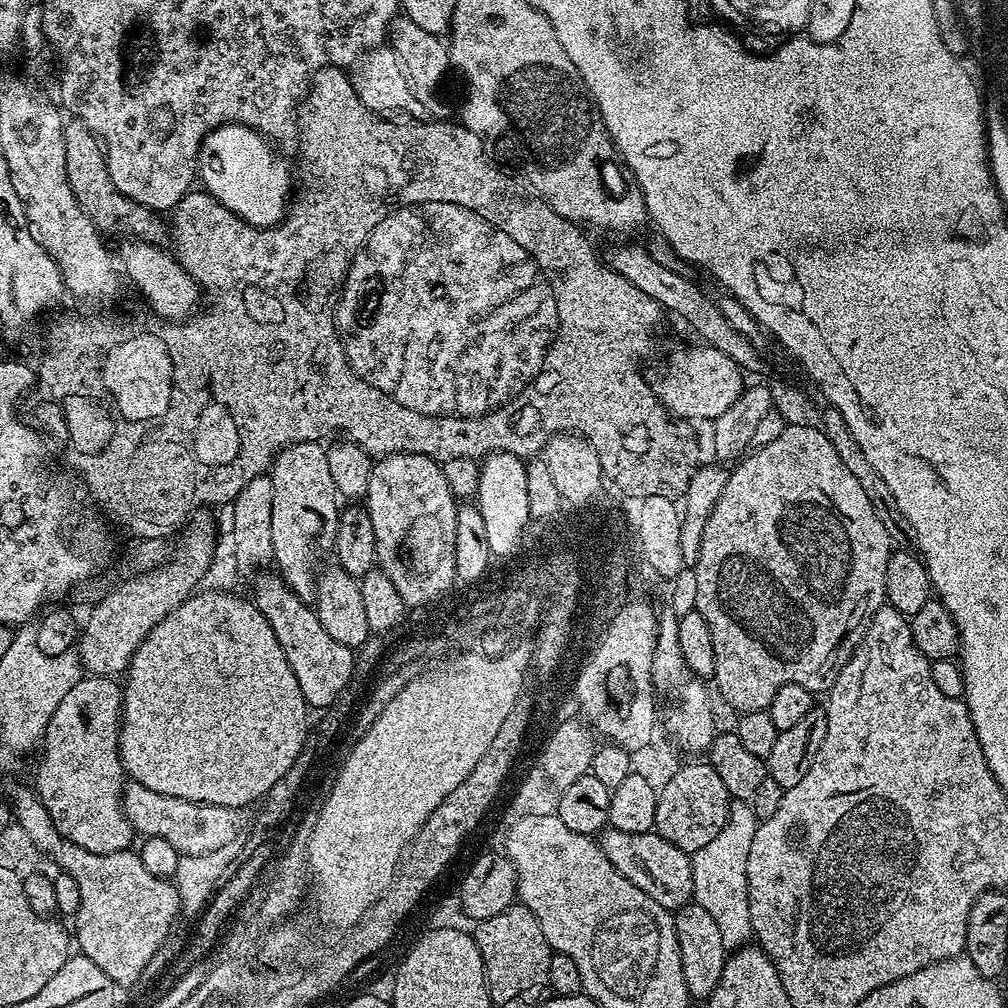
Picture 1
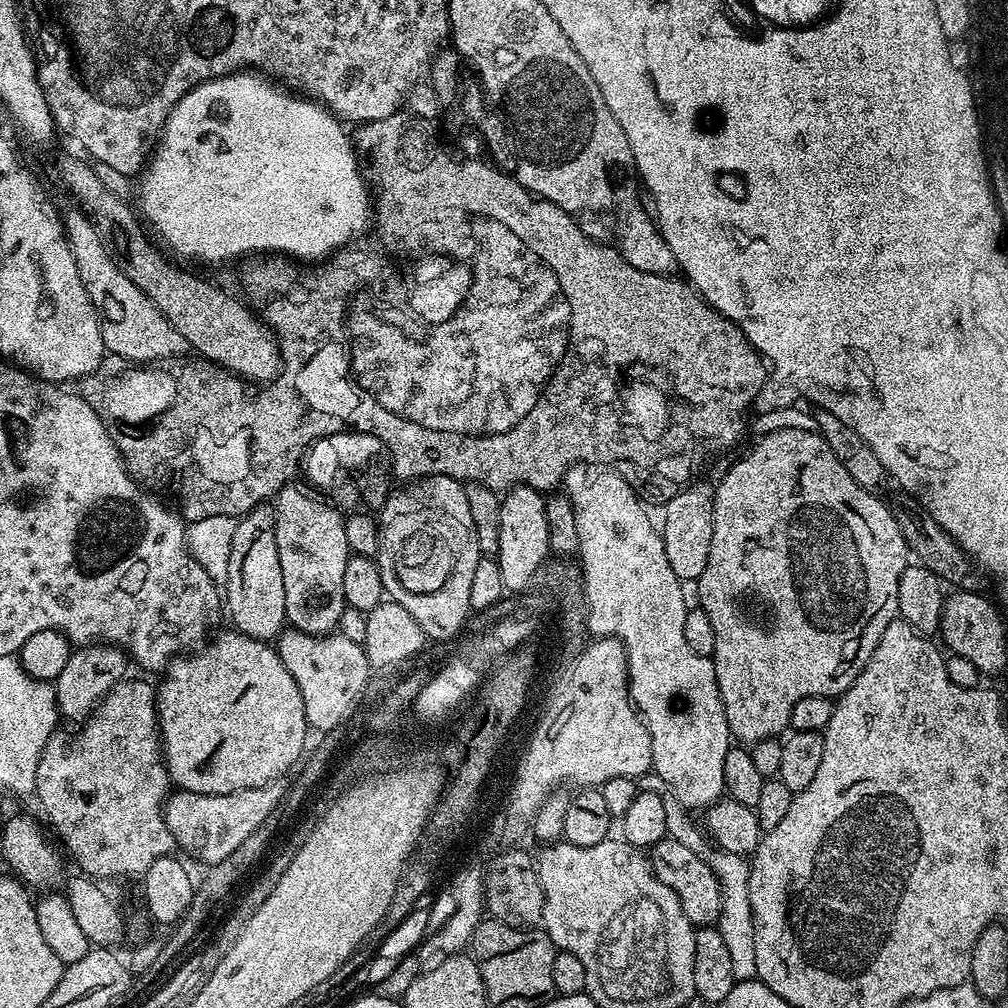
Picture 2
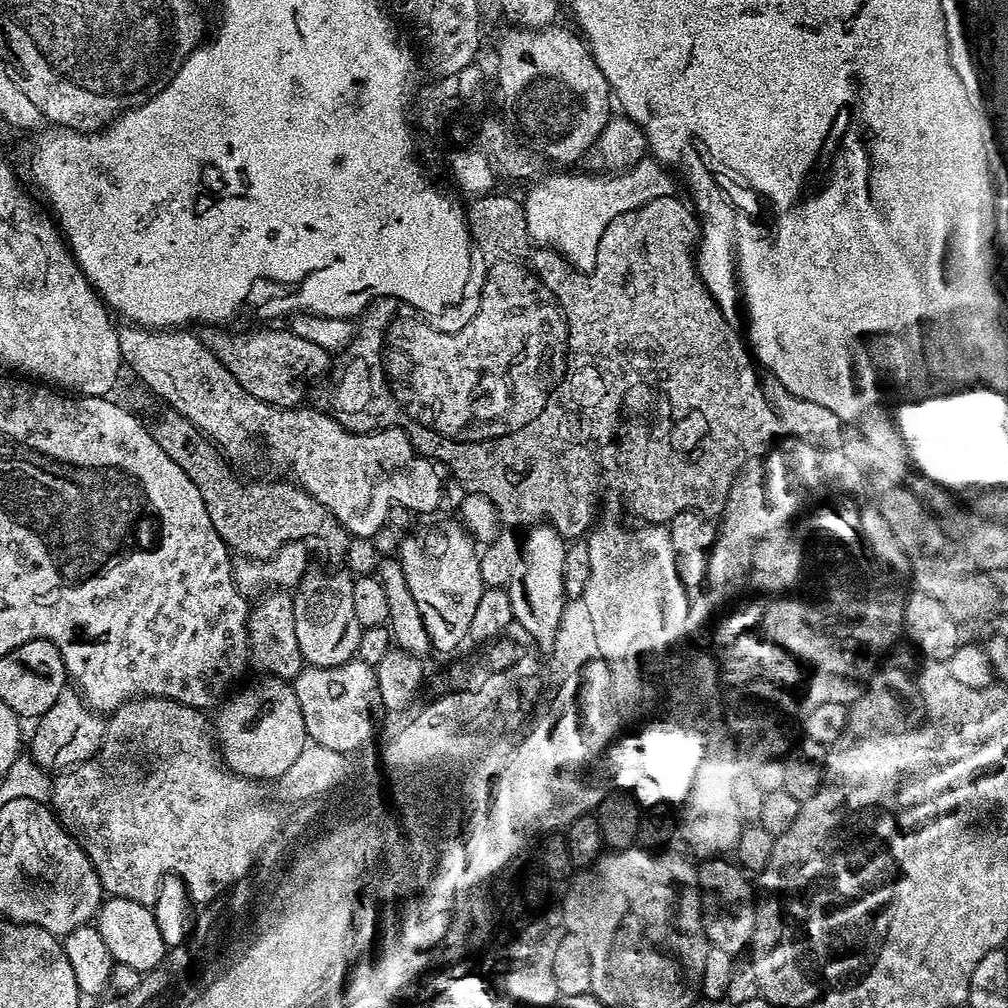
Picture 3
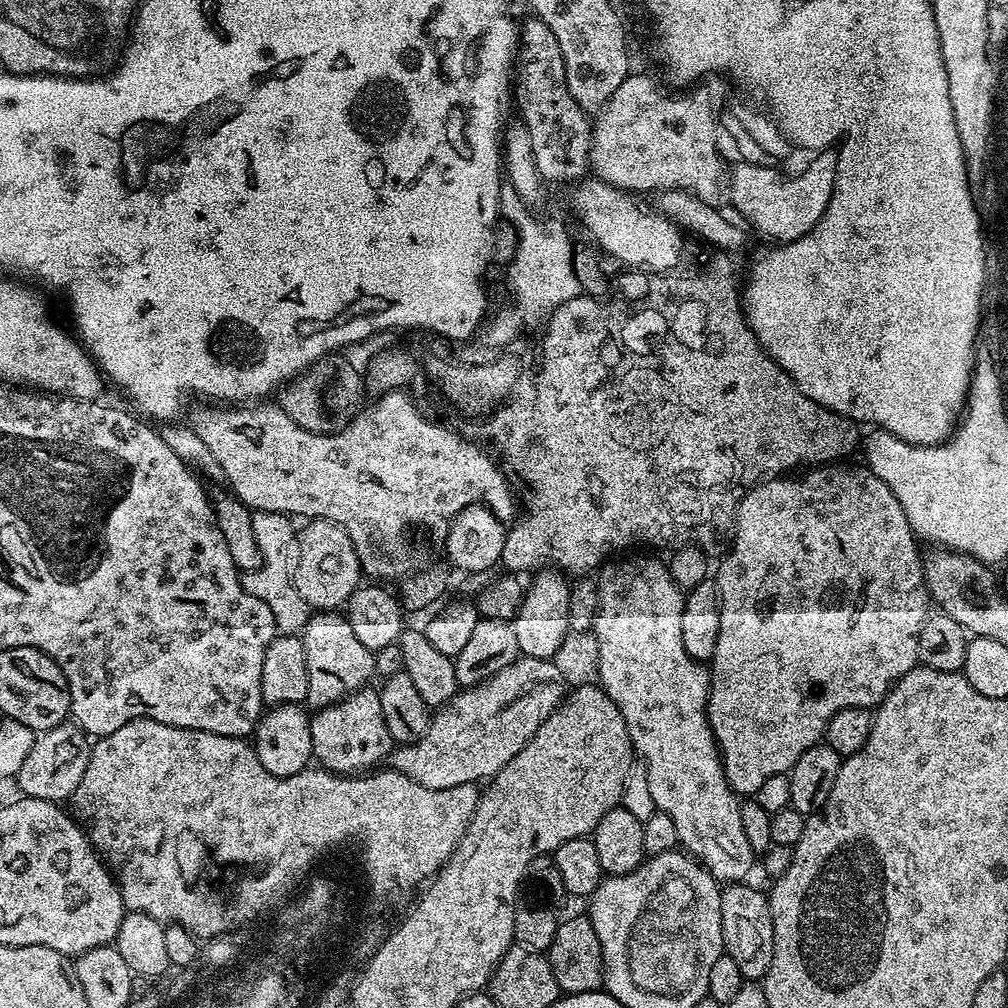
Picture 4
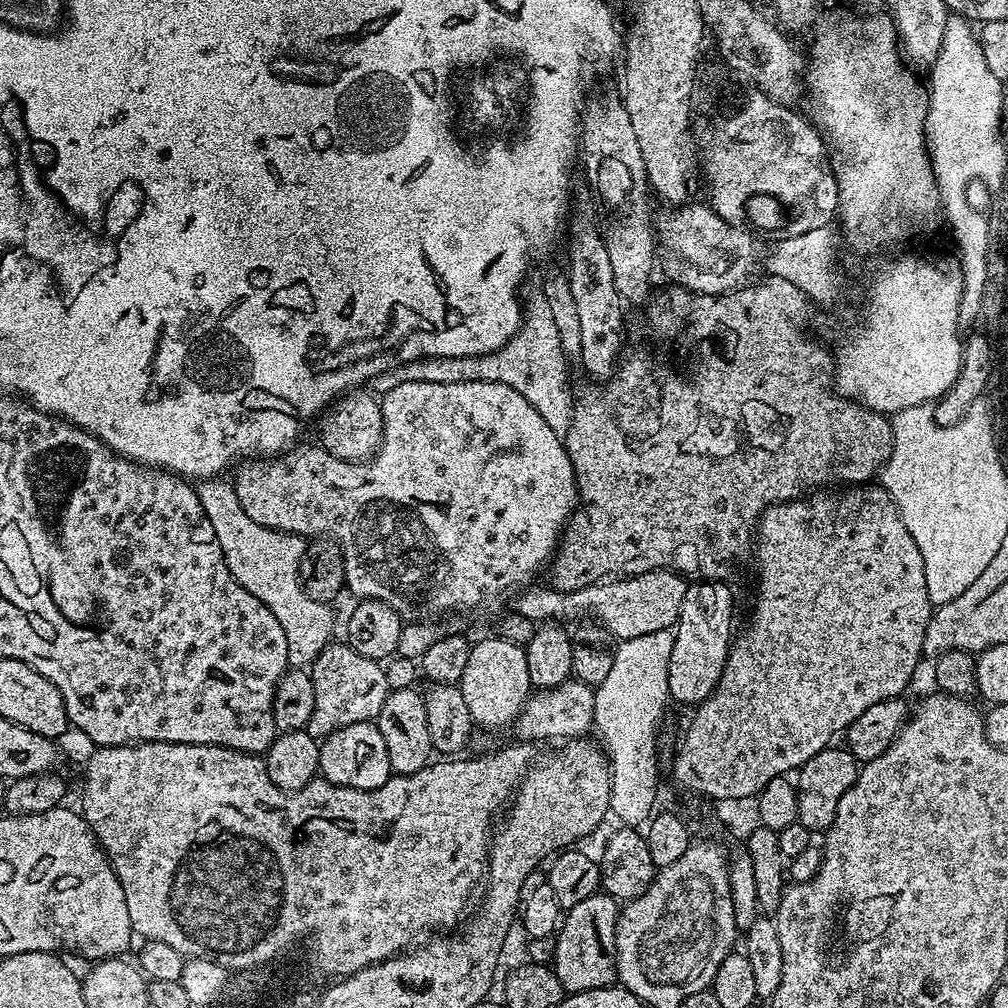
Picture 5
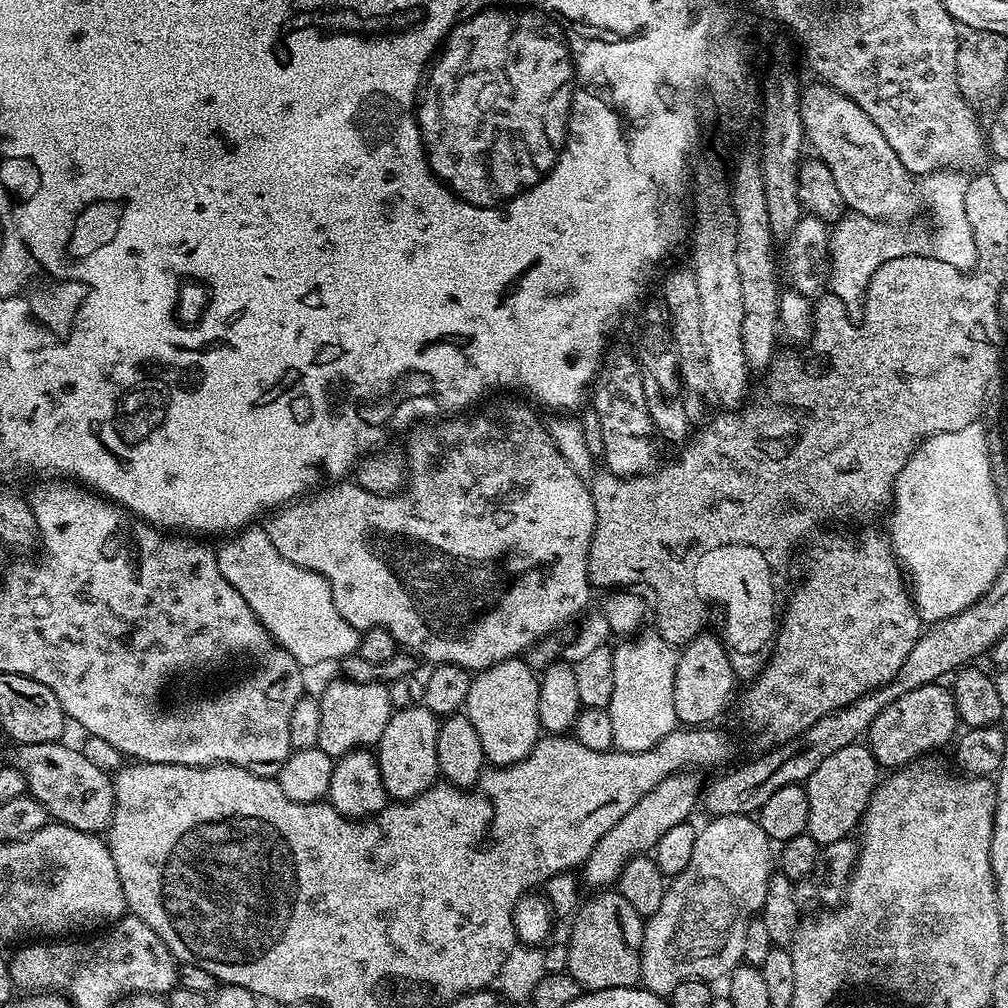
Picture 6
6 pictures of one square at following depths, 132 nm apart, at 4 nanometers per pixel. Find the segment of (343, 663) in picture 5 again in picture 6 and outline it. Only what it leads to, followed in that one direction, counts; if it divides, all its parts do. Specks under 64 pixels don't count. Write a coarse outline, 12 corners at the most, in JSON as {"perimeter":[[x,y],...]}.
{"perimeter":[[337,678],[318,699],[316,747],[333,758],[379,745],[387,687]]}

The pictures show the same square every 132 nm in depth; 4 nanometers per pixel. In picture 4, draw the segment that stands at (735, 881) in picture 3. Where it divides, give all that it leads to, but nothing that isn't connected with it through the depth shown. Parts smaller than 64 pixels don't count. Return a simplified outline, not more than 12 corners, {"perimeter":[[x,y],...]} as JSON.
{"perimeter":[[737,882],[721,891],[725,953],[745,981],[774,958],[767,895]]}

